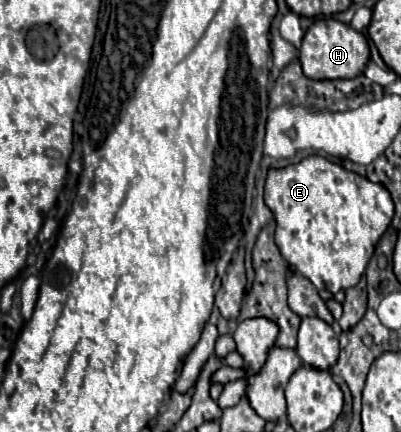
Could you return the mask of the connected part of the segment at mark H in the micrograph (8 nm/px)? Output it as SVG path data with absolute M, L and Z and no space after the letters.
M334 18L316 20L304 34L300 46L300 64L308 78L312 80L350 80L364 72L370 60L370 50L364 34L356 32L350 24Z

